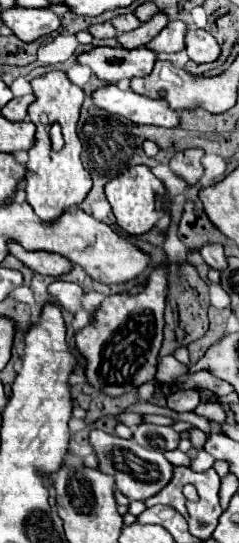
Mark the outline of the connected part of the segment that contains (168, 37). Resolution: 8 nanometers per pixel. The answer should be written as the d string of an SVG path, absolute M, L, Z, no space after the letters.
M183 21L167 23L167 27L157 37L153 37L153 41L147 47L155 53L183 51L185 49L185 33L187 33L187 25Z

